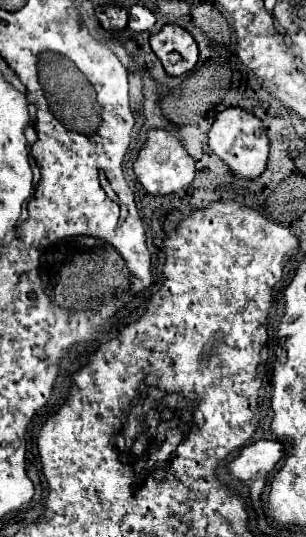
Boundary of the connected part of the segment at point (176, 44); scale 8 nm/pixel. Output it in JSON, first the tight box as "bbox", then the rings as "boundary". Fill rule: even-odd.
{"bbox":[150,25,199,77],"boundary":[[[164,25],[160,33],[150,37],[150,45],[168,75],[180,77],[192,71],[198,63],[199,49],[196,47],[196,41],[188,31],[180,29],[178,25]],[[166,51],[178,51],[182,59],[178,63],[168,63]]]}

